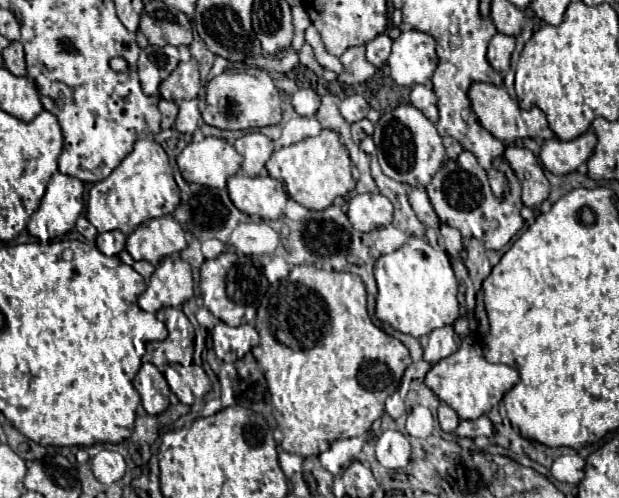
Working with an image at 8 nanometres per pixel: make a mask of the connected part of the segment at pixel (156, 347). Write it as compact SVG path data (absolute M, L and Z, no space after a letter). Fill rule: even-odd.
M165 307L156 317L168 327L168 337L163 341L148 342L142 362L150 362L157 367L180 363L184 367L192 365L194 353L194 329L188 317L178 307Z

